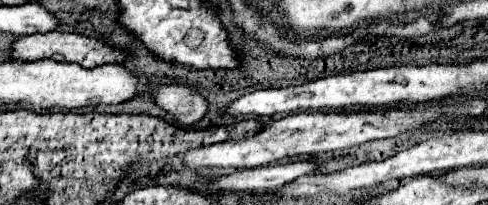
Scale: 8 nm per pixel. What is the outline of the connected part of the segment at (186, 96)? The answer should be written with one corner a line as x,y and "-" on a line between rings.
171,85
171,87
159,87
159,89
151,89
155,103
169,111
177,121
191,125
195,121
199,121
205,111
207,111
207,101
203,99
203,95
191,91
189,87
179,87
179,85

